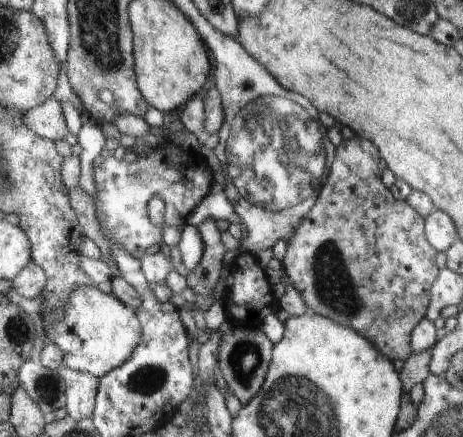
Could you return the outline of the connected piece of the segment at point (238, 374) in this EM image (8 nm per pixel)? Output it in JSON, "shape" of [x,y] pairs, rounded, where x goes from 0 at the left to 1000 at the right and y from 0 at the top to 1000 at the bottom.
{"shape":[[[495,728],[469,755],[475,767],[471,831],[490,886],[512,918],[529,929],[564,895],[583,826],[587,824],[587,780],[564,757],[525,753],[503,741]]]}

